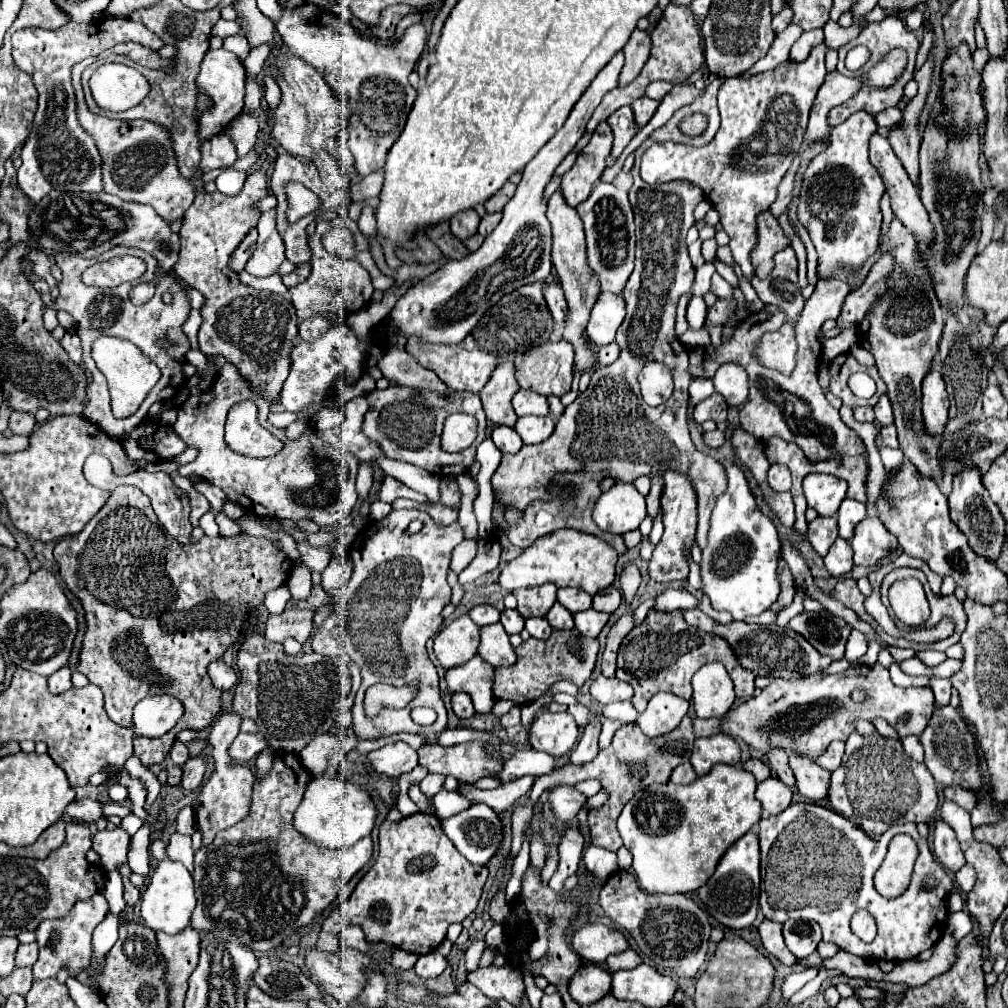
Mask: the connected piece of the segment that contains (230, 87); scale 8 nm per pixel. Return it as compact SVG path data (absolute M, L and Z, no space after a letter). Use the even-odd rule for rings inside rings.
M210 49L204 55L202 61L202 69L200 75L196 77L196 83L202 91L206 91L212 101L214 107L212 111L206 111L200 119L200 137L210 137L216 135L220 131L224 131L228 127L228 123L242 113L244 107L244 93L245 93L245 67L241 60L239 60L234 53L226 51L226 49Z

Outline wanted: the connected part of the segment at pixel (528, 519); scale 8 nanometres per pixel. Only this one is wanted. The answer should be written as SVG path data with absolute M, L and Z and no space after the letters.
M576 471L576 473L556 473L554 477L554 483L550 487L550 495L552 499L550 501L536 501L536 503L530 503L524 513L522 513L522 519L518 519L514 525L510 525L510 531L508 531L508 539L514 547L518 549L526 549L528 545L532 545L538 537L542 535L548 535L556 529L564 529L564 527L570 527L570 529L578 529L578 531L584 531L584 533L590 533L590 535L596 535L600 539L604 539L606 543L610 543L620 555L626 553L626 547L624 547L624 541L620 535L614 535L614 533L604 533L602 529L598 529L598 525L594 523L592 519L592 509L594 509L594 503L596 499L600 497L602 489L600 489L600 483L604 481L604 475L592 475L592 471Z

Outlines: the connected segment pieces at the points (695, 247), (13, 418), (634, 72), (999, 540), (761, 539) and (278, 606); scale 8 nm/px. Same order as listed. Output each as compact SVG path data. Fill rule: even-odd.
M698 239L688 247L689 256L695 269L705 263L701 253L701 245L702 241Z
M12 411L10 415L10 429L16 433L16 435L30 435L36 427L36 417L34 415L28 415L28 413L22 413L22 411Z
M634 31L628 39L628 43L624 45L624 55L626 55L626 63L622 67L622 73L618 77L618 87L628 85L630 81L634 81L640 73L640 69L644 67L644 63L648 61L650 55L650 35L648 31Z
M978 469L964 471L954 477L954 489L948 497L950 503L950 519L956 523L956 527L968 537L968 545L976 555L984 555L988 561L996 561L1002 553L1002 545L1006 539L1004 531L1004 517L1000 515L998 507L992 503L988 491L982 485L982 475Z
M722 459L722 465L728 477L728 489L716 501L710 517L708 543L702 549L700 563L700 591L710 597L714 609L728 611L734 619L746 619L748 615L760 615L778 601L780 579L776 569L780 537L772 519L758 509L744 471L732 459Z
M282 583L278 589L266 593L266 599L264 599L264 605L270 613L282 613L284 607L288 605L290 601L290 591L288 591L288 583Z

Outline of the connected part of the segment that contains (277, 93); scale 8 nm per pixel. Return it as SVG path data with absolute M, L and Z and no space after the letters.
M271 74L264 77L262 84L265 87L265 99L268 103L268 119L271 119L273 109L280 101L281 91Z

